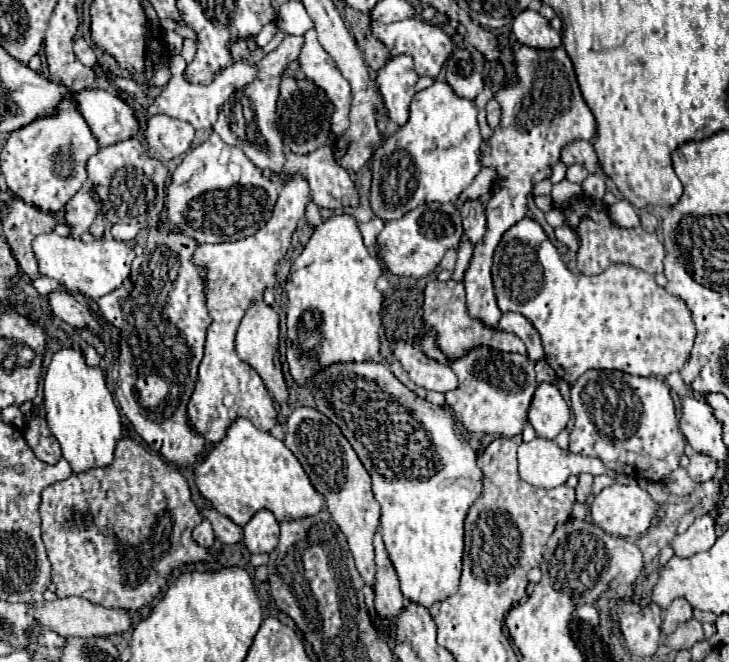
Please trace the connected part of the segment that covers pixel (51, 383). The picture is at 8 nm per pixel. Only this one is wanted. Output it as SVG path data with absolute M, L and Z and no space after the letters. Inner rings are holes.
M61 347L55 351L45 375L43 403L45 419L61 445L63 457L71 463L73 473L111 463L115 443L121 439L121 415L105 385L101 367L87 365L81 347Z

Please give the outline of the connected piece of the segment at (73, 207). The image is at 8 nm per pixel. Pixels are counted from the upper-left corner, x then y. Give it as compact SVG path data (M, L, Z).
M89 185L77 191L65 205L65 219L73 227L71 237L79 237L83 231L87 231L95 221L97 211L99 211L99 205L95 199L95 187Z

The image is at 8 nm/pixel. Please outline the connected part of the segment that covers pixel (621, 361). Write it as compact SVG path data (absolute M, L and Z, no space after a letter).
M525 217L521 219L519 223L515 223L501 239L499 247L495 249L495 257L493 257L493 285L495 285L495 295L497 295L497 305L503 313L507 311L513 311L513 313L521 313L523 317L527 317L533 327L539 331L541 335L541 341L543 341L543 349L545 349L545 361L551 365L551 369L555 371L555 375L563 381L567 381L569 385L573 385L585 371L589 369L617 369L617 371L623 371L623 373L629 373L629 375L639 375L639 377L661 377L665 379L669 373L673 371L679 371L687 361L689 361L689 355L691 355L691 349L693 349L693 341L695 341L695 325L691 323L691 313L687 311L687 305L669 295L663 287L659 287L655 283L655 277L633 267L633 265L627 265L627 263L613 263L609 269L605 269L603 273L599 275L583 275L583 273L571 273L565 263L561 261L557 249L553 247L553 243L549 241L549 237L545 235L545 231L541 229L539 223L535 223L533 219Z

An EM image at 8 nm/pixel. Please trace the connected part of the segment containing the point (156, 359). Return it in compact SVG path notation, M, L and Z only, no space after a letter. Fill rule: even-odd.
M155 227L149 229L147 245L143 255L133 261L133 269L129 275L131 289L119 287L111 295L97 299L97 307L101 315L121 329L121 357L119 357L119 373L115 381L115 397L123 415L133 423L137 435L159 455L163 455L169 463L183 467L193 465L197 457L205 451L205 439L199 435L187 417L187 403L193 395L198 367L203 358L205 333L211 325L211 317L205 309L205 277L207 267L193 263L193 253L199 243L185 233L163 233Z

